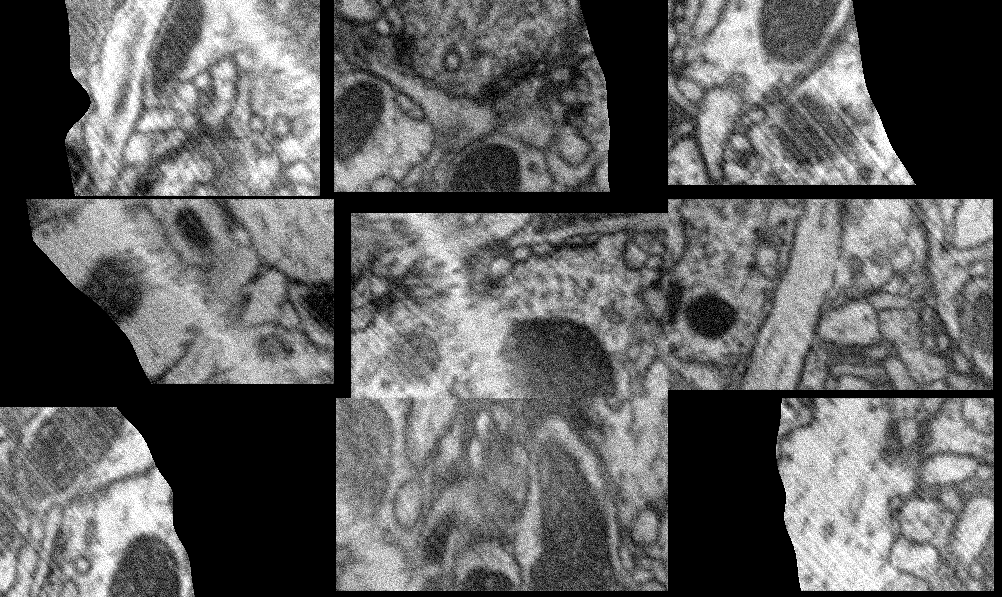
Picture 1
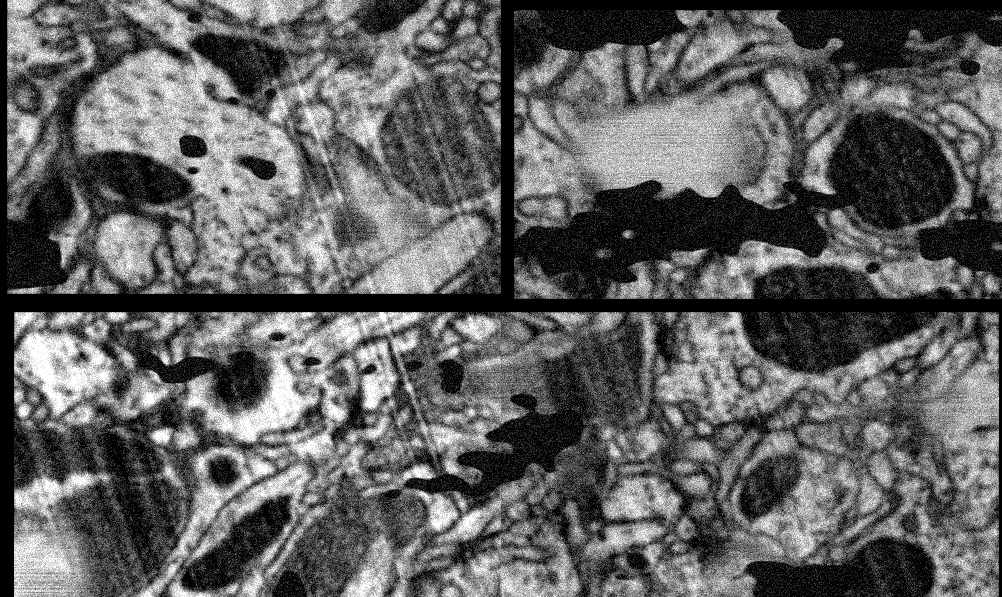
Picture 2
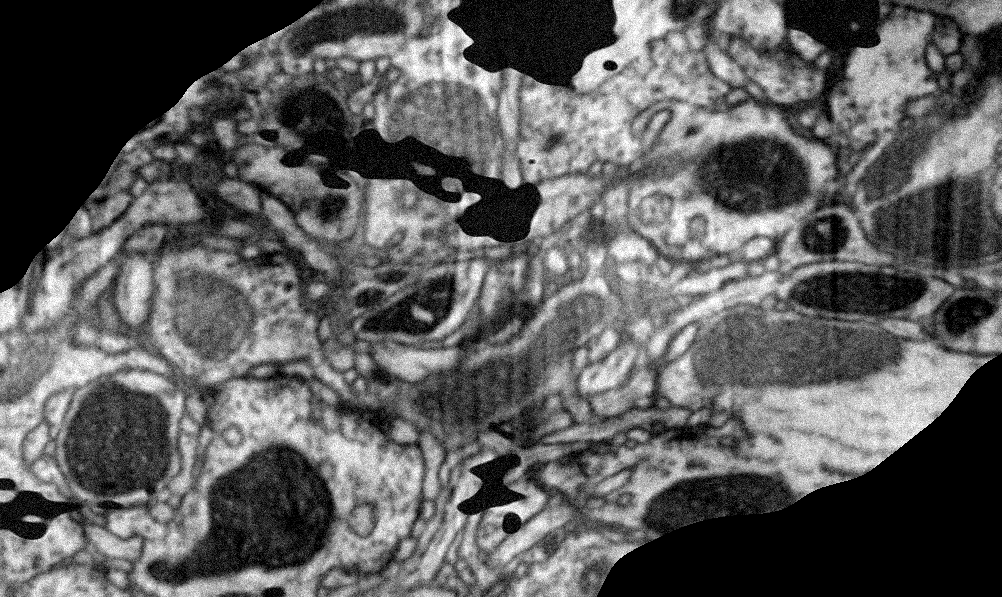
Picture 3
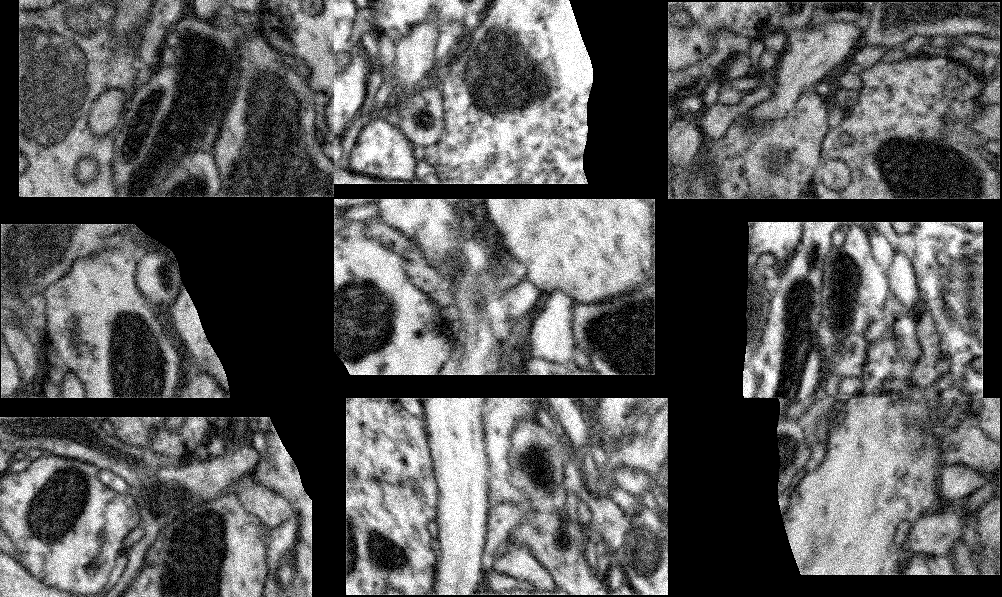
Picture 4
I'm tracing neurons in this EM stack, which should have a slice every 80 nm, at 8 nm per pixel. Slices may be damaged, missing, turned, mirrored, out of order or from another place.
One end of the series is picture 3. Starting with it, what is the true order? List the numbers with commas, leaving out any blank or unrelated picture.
3, 2, 1, 4

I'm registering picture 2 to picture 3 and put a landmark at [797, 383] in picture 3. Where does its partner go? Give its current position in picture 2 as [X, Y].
[354, 566]

